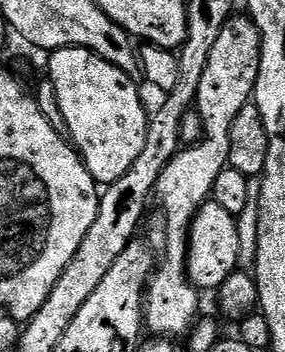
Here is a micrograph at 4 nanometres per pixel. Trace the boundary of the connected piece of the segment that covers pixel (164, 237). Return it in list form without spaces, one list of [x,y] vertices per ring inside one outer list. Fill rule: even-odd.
[[[233,16],[218,32],[214,46],[206,60],[202,78],[198,84],[195,113],[200,115],[202,137],[200,141],[185,145],[166,164],[156,181],[154,202],[160,205],[160,219],[156,222],[156,242],[160,245],[158,258],[164,263],[157,265],[148,279],[144,299],[144,322],[156,336],[187,335],[192,323],[197,321],[196,309],[200,306],[201,291],[188,278],[188,229],[192,217],[203,202],[212,197],[214,180],[218,172],[228,166],[230,156],[230,124],[243,106],[249,105],[256,88],[260,71],[260,33],[251,17]]]

